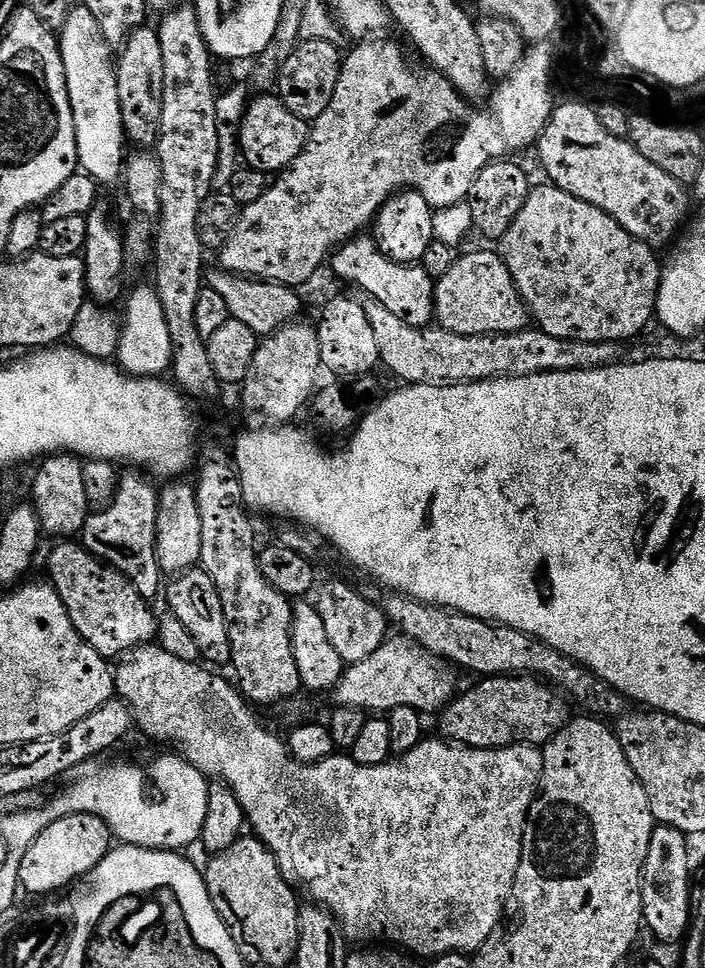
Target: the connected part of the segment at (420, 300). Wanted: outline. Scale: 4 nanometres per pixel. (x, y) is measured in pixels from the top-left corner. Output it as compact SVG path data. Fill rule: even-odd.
M360 234L341 244L331 253L332 272L348 284L357 284L371 299L377 300L394 318L402 318L406 326L427 328L434 320L434 281L423 266L399 264L380 252L375 239Z

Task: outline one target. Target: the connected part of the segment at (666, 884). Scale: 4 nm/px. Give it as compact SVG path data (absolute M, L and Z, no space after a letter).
M667 826L653 827L646 862L640 871L640 897L644 907L643 923L664 944L679 945L689 935L688 840L685 833Z

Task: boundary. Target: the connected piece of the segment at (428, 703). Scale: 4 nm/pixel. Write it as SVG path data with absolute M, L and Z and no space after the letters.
M407 638L392 639L385 639L384 645L378 650L374 650L374 654L370 654L370 658L351 665L345 671L344 677L336 683L334 689L337 700L335 703L346 708L358 708L368 714L387 714L394 708L414 708L421 714L432 712L435 708L447 709L458 692L455 676L457 673L454 671L453 665L446 660L441 660L433 652L426 651L418 642Z

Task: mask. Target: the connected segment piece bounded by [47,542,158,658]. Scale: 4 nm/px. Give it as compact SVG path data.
M60 542L48 556L48 576L53 588L62 598L70 614L70 622L84 642L99 656L123 657L147 645L157 635L158 616L152 613L149 601L138 594L136 587L116 569L93 556L87 548L76 542Z

